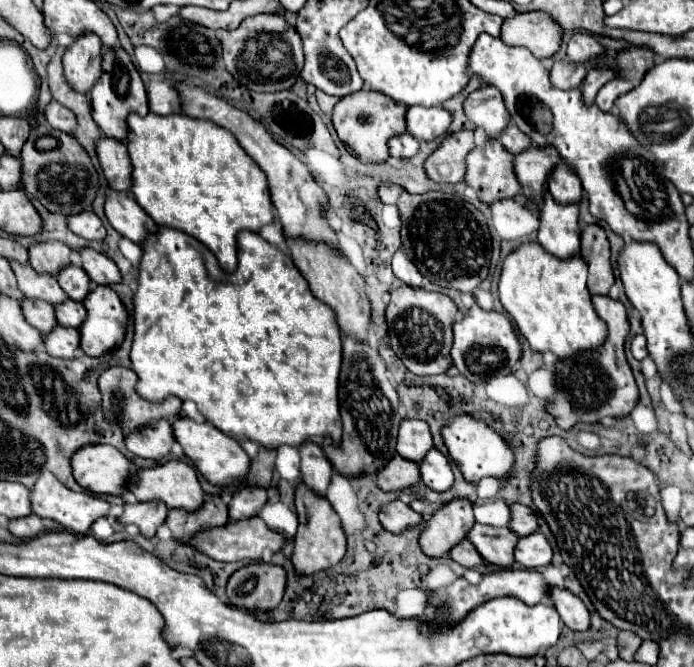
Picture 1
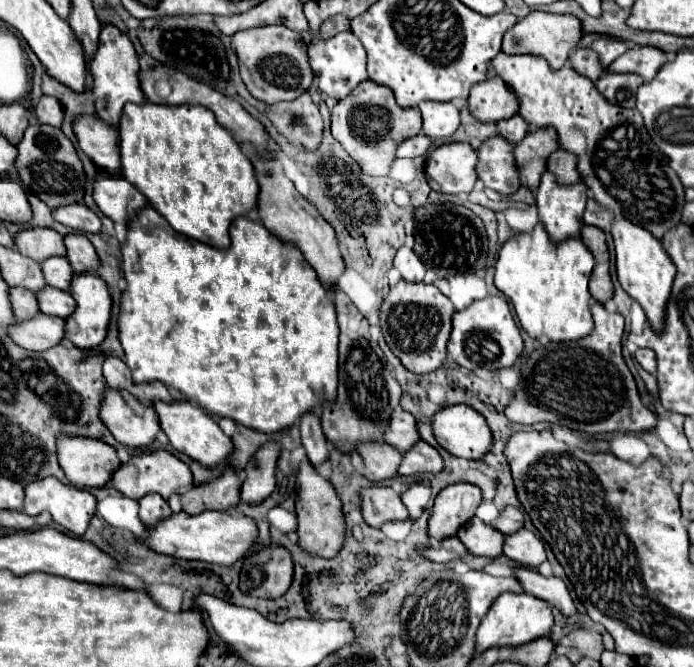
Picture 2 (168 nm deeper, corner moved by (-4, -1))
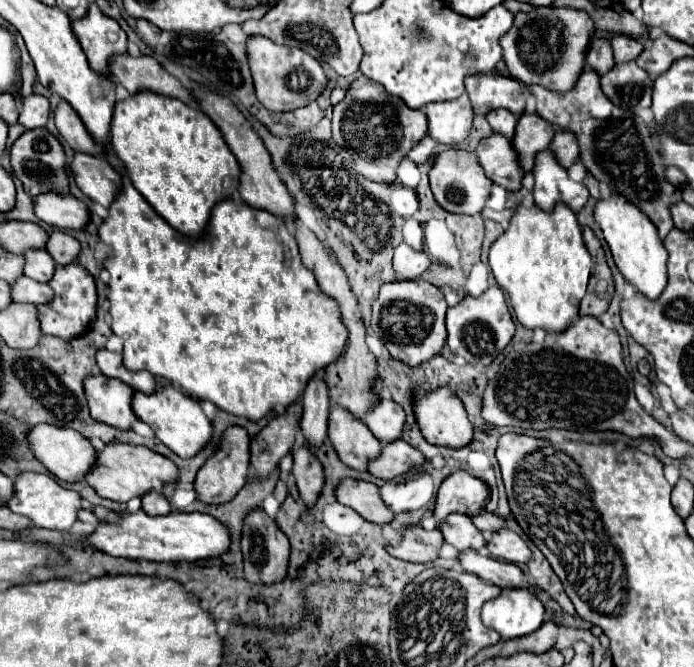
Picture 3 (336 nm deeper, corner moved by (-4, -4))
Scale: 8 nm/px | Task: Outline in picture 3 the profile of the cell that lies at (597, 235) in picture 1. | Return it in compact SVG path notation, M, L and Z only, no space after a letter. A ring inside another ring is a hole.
M583 226L583 238L593 258L593 268L591 268L591 280L587 286L587 294L581 300L581 316L589 314L589 316L599 318L609 308L609 302L613 296L613 276L607 266L601 242L597 240L597 236L591 232L589 226Z

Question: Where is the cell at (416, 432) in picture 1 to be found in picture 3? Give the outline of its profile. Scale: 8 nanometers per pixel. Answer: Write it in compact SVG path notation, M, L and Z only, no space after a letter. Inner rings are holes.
M381 400L381 406L377 406L377 410L369 414L369 418L365 418L365 424L383 444L389 444L401 438L405 426L405 412L397 402Z

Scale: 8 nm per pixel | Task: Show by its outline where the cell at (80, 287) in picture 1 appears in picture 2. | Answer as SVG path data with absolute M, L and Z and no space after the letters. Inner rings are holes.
M65 257L45 259L45 263L41 263L41 271L45 271L45 281L51 287L69 291L69 283L71 283L73 269L69 267L69 261Z

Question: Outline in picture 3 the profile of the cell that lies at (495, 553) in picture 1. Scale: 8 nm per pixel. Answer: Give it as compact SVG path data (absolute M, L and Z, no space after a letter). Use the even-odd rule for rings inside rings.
M451 514L441 526L443 538L447 544L455 546L457 550L477 550L483 552L487 540L481 530L473 524L473 520L465 514Z

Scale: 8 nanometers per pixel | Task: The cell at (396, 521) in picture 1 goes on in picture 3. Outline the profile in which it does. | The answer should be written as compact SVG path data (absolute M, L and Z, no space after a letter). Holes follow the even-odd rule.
M347 478L339 484L339 488L335 492L337 492L337 502L353 508L367 522L385 524L395 518L393 510L389 510L389 506L385 506L385 502L379 494L379 486L375 486L371 482Z

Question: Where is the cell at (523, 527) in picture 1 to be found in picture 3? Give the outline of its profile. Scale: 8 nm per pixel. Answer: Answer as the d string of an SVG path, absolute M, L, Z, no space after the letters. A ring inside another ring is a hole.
M481 512L479 516L473 516L473 524L485 534L493 534L493 532L505 528L505 518L491 514L491 512Z

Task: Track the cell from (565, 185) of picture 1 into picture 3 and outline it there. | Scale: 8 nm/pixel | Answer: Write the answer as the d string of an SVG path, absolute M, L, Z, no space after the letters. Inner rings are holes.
M559 130L549 146L549 150L555 154L557 162L563 168L571 168L577 160L579 160L579 146L573 134L565 134L563 130Z

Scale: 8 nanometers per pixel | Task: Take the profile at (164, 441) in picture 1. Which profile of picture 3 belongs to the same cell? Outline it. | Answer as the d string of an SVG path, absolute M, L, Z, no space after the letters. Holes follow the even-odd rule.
M93 374L85 380L85 394L91 410L91 418L109 424L119 430L131 430L139 420L131 408L133 388L125 382Z

